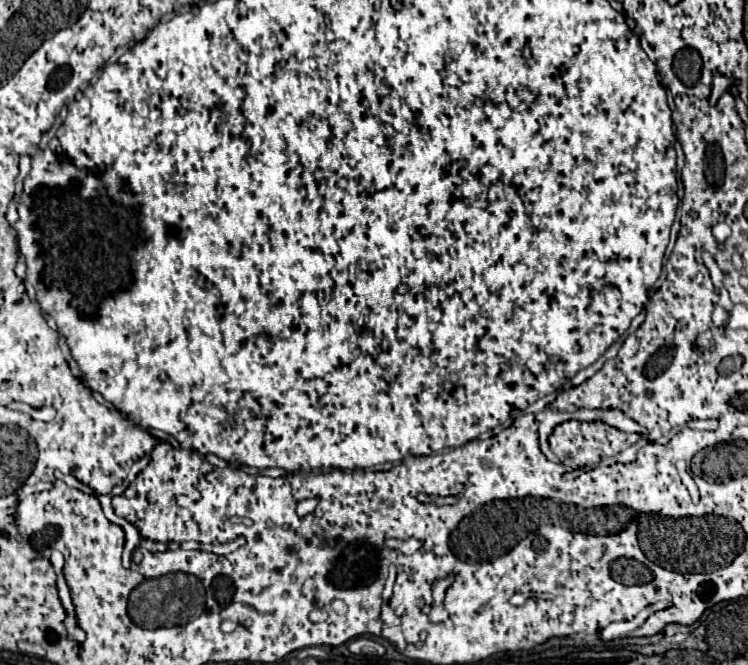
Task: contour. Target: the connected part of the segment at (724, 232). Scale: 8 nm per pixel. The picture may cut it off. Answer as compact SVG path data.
M720 222L712 228L712 233L718 242L718 246L720 249L723 249L723 244L725 240L731 234L731 228L724 222Z

